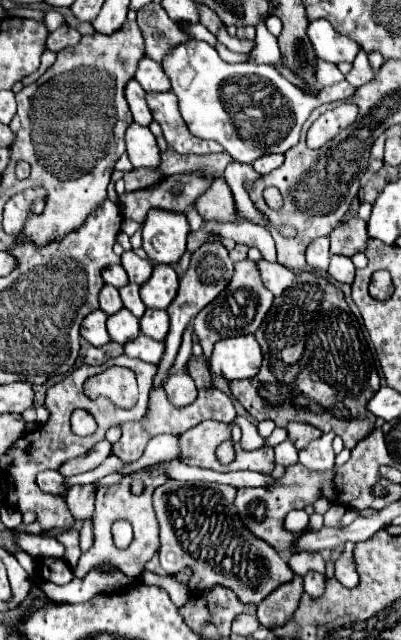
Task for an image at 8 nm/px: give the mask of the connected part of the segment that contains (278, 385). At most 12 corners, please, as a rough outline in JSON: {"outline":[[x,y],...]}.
{"outline":[[298,274],[256,330],[256,420],[348,450],[376,428],[376,358],[340,288]]}

